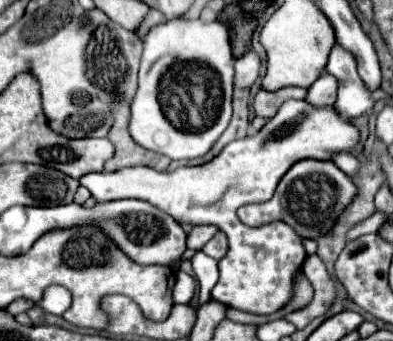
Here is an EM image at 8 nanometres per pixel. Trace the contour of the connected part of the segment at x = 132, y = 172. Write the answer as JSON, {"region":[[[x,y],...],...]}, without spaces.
{"region":[[[290,99],[286,101],[280,111],[252,137],[244,137],[238,141],[228,143],[212,161],[202,163],[202,165],[188,165],[188,167],[178,167],[172,173],[170,171],[156,171],[152,167],[126,167],[114,173],[90,173],[80,179],[80,185],[88,187],[92,197],[96,201],[116,201],[116,199],[142,199],[150,201],[152,205],[158,205],[158,209],[170,213],[178,223],[190,223],[190,225],[216,225],[220,231],[226,233],[228,237],[228,253],[220,259],[218,269],[220,269],[220,279],[212,289],[212,299],[218,303],[224,303],[226,307],[234,307],[240,311],[248,313],[258,313],[258,315],[270,315],[278,309],[282,309],[292,293],[294,293],[294,283],[296,275],[302,271],[302,263],[306,259],[306,251],[302,245],[302,237],[290,229],[286,223],[268,223],[262,227],[248,227],[244,225],[236,211],[242,205],[248,203],[260,203],[268,201],[274,195],[274,189],[282,175],[300,159],[332,159],[336,153],[348,153],[352,151],[360,141],[360,131],[352,125],[352,121],[340,117],[340,113],[328,105],[328,107],[314,107],[304,99]]]}

